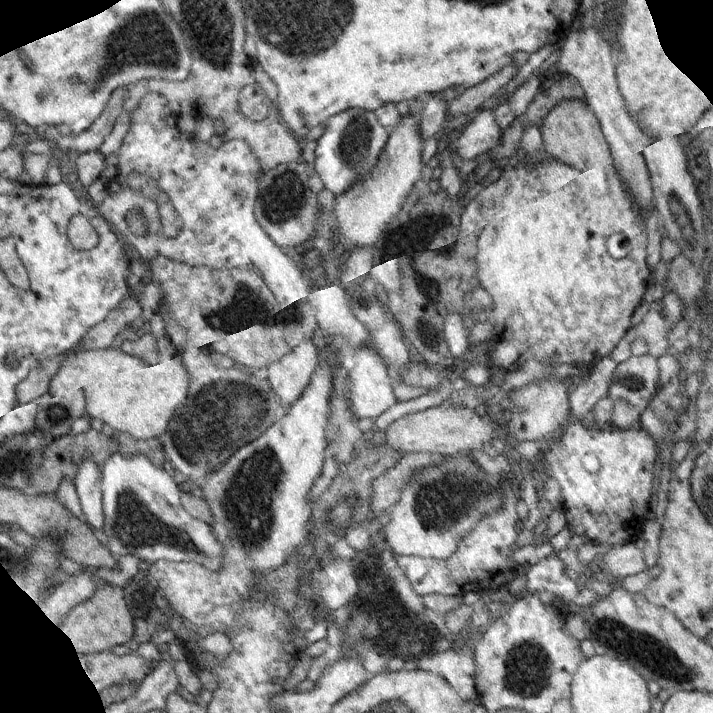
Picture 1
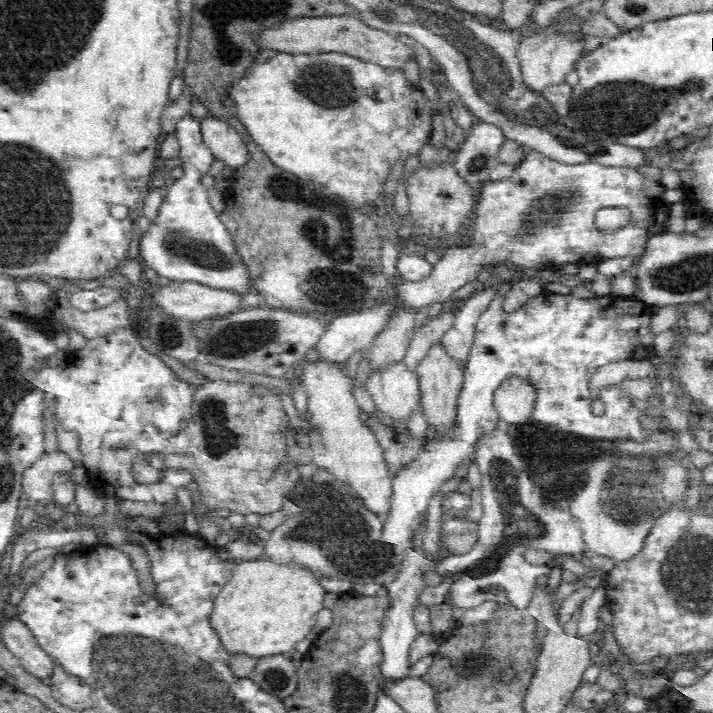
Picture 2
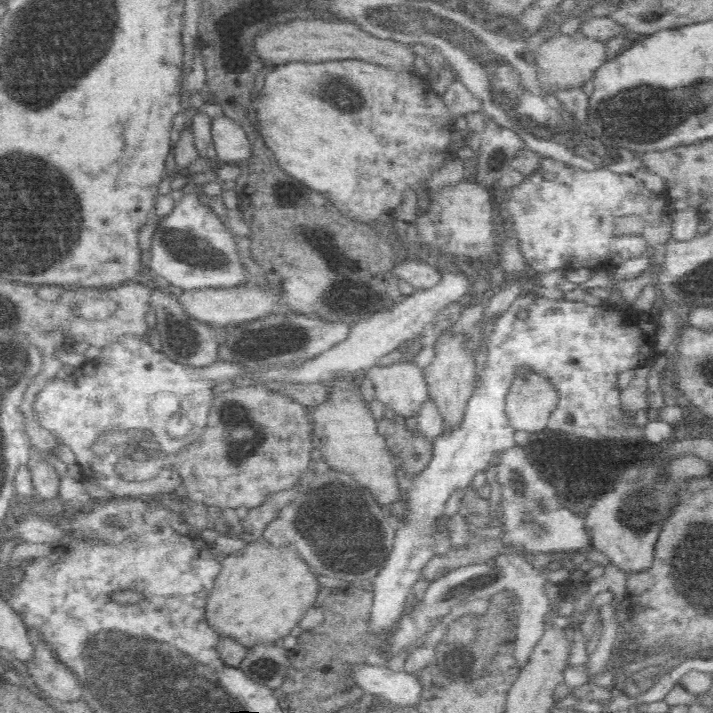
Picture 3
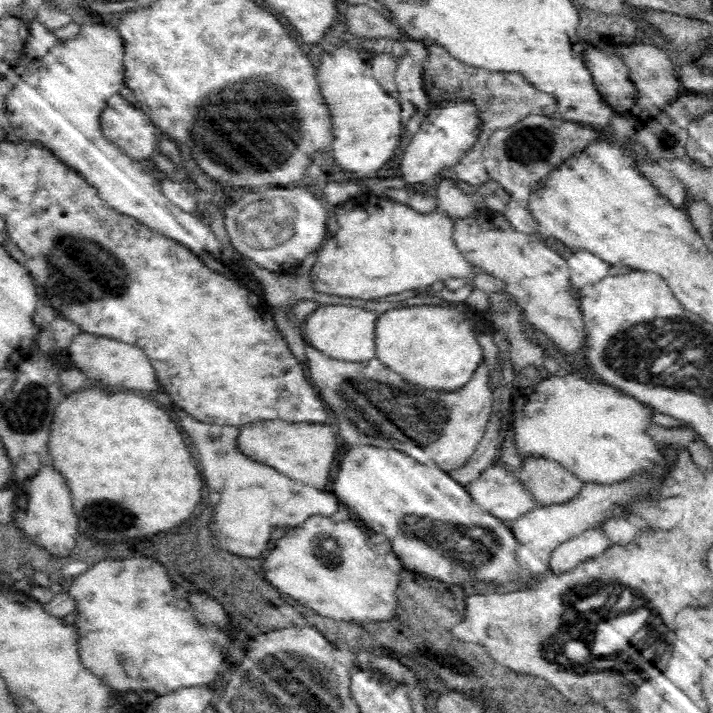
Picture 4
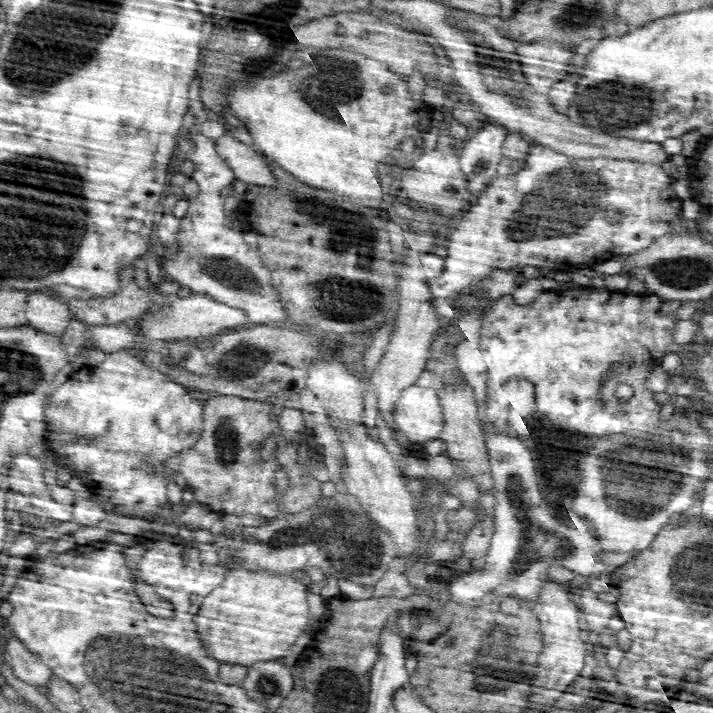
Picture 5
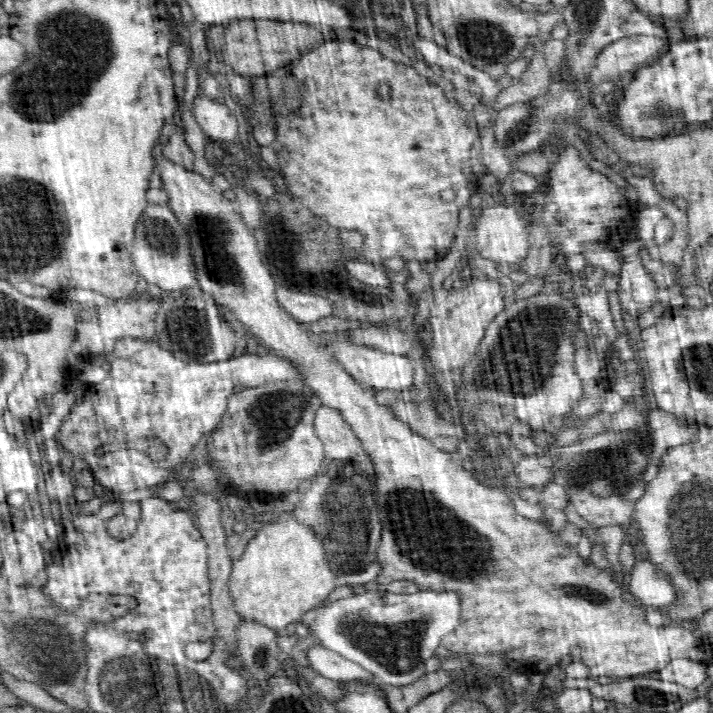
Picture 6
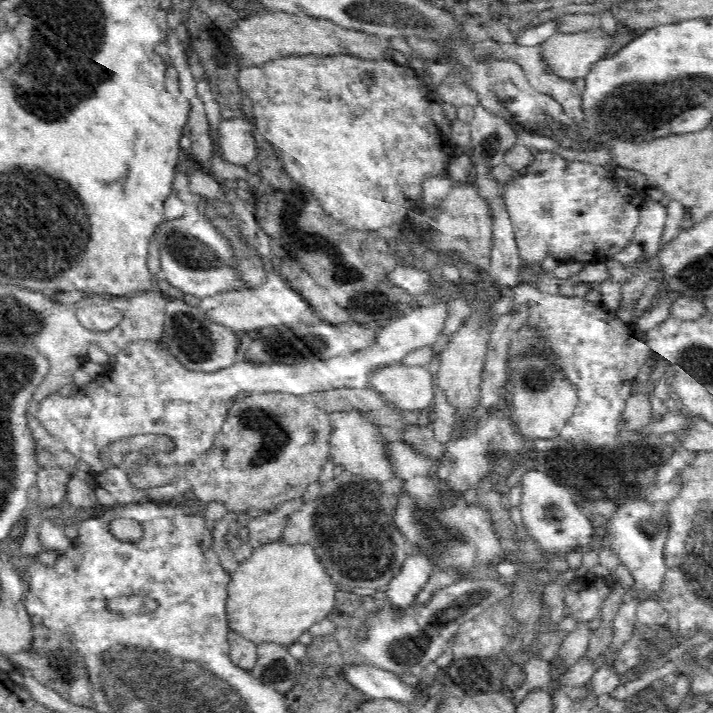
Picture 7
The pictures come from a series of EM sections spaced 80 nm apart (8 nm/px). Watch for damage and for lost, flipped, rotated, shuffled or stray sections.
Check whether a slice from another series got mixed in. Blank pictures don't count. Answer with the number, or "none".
4

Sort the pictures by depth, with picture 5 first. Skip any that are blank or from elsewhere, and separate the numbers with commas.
5, 2, 3, 7, 1, 6

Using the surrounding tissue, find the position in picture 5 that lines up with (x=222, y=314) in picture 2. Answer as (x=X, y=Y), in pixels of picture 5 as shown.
(x=239, y=329)

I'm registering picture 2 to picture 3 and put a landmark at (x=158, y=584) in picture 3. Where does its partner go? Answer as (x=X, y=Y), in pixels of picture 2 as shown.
(x=170, y=590)

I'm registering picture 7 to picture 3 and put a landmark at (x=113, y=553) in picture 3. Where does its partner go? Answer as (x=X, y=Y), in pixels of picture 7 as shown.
(x=125, y=559)

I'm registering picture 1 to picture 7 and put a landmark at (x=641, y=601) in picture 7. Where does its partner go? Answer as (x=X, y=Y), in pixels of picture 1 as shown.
(x=290, y=704)

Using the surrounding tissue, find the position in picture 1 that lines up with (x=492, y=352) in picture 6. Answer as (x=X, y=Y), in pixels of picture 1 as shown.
(x=438, y=468)

